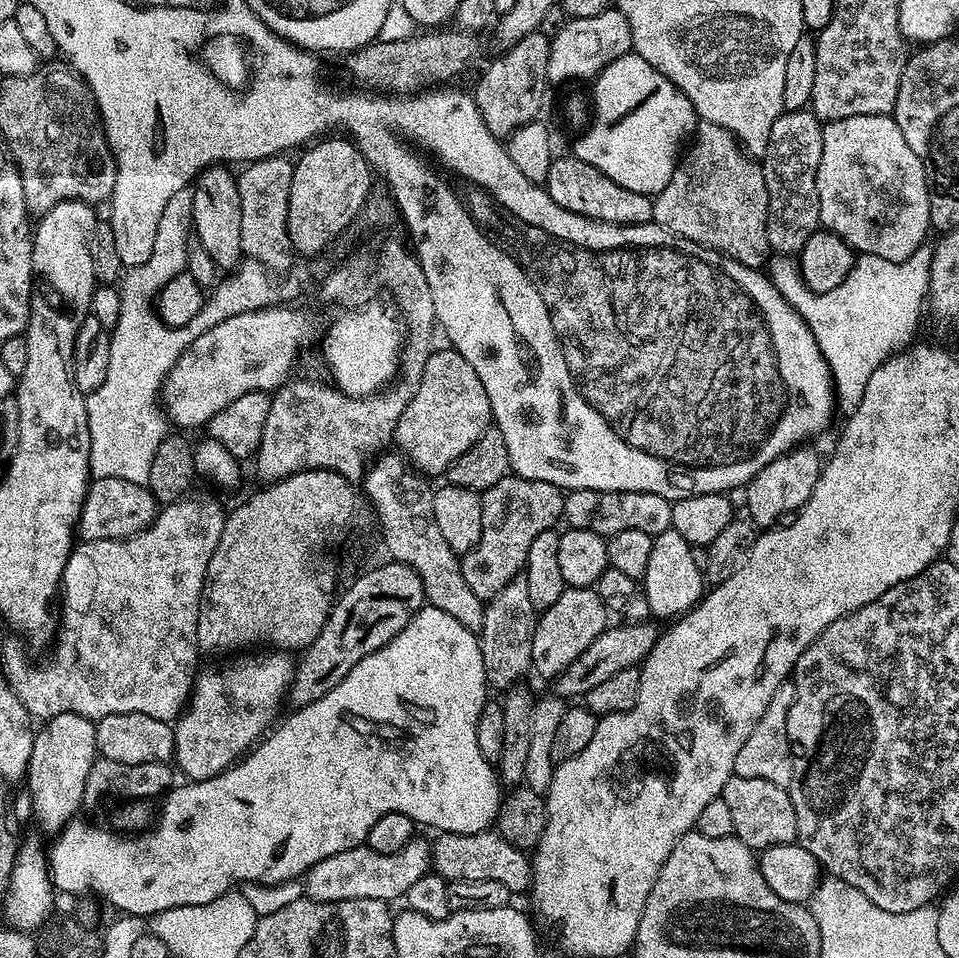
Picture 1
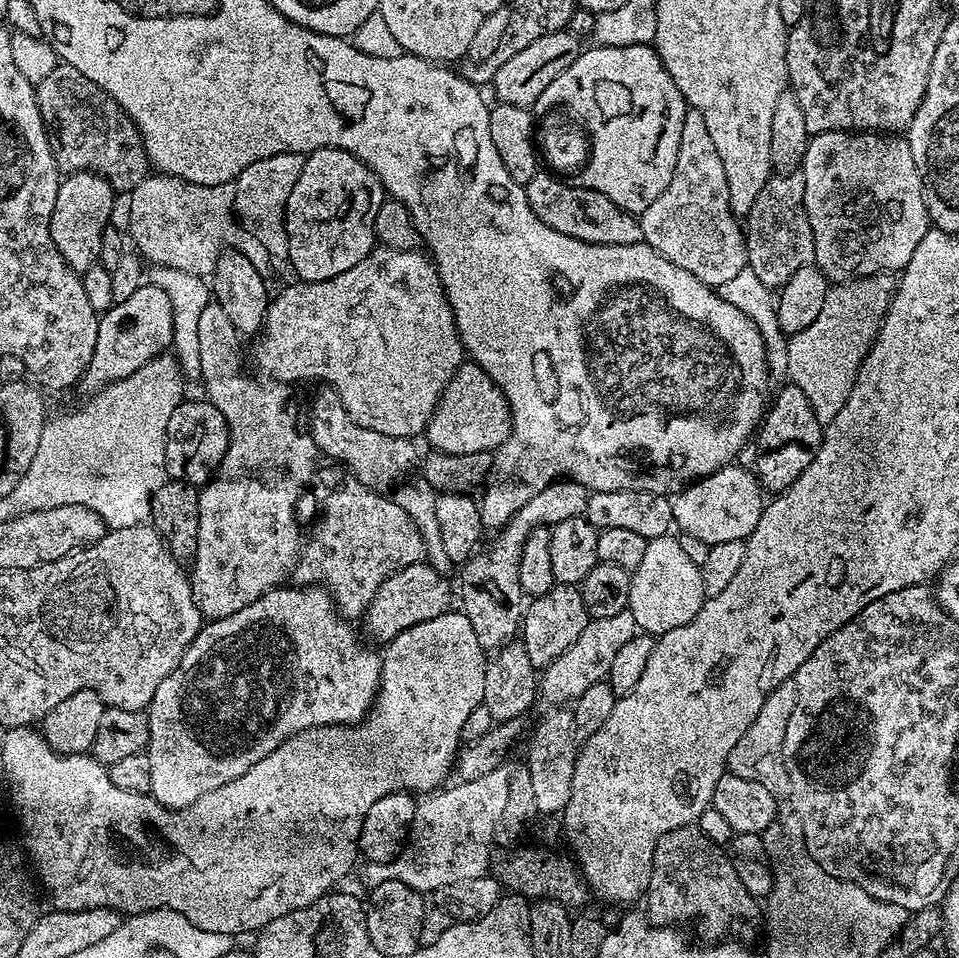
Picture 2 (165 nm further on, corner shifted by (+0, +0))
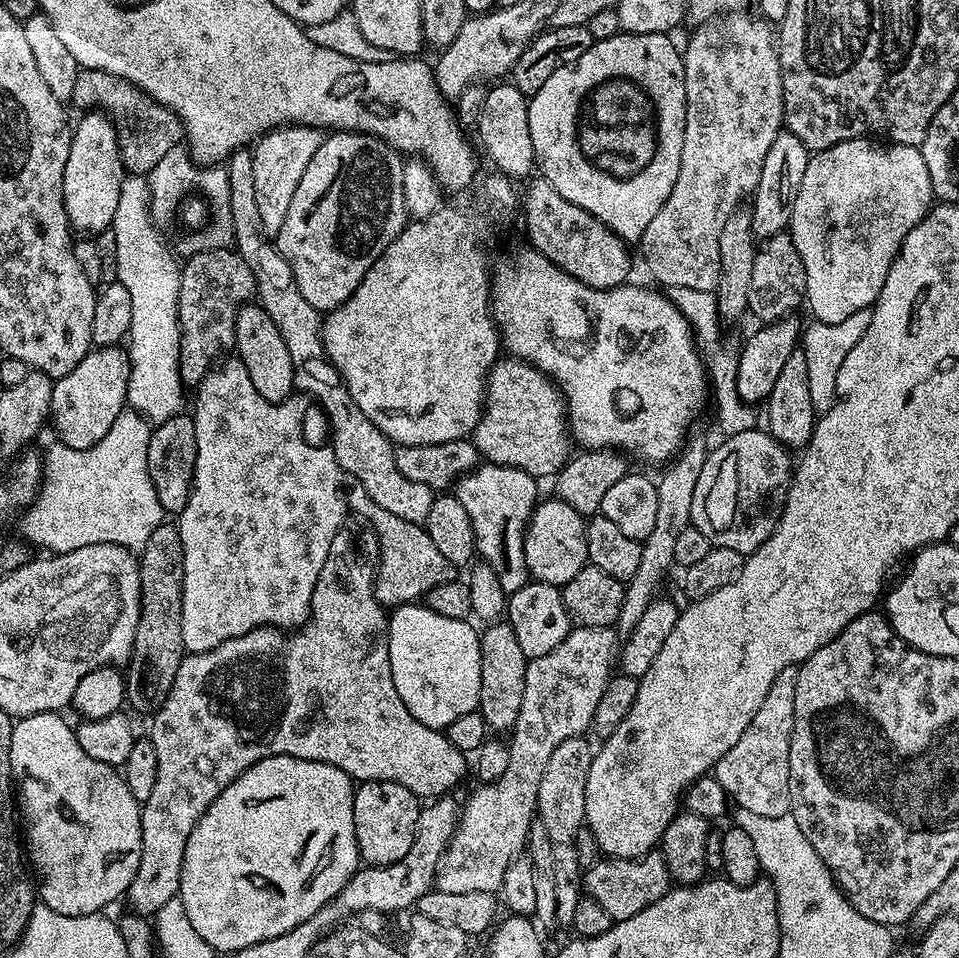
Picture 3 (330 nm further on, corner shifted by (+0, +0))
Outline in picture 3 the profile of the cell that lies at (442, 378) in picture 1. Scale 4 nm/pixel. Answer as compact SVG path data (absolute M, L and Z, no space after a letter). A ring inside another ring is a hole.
M497 359L488 371L484 410L470 439L487 463L514 466L537 478L555 477L574 448L565 398L552 377L538 371L533 364L504 359Z

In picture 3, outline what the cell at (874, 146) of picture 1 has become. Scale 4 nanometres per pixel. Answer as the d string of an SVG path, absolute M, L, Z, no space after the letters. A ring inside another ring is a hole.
M868 138L858 140L843 140L821 152L811 153L806 162L806 174L802 174L802 186L798 186L798 198L794 198L790 235L798 254L802 258L802 266L806 274L806 308L813 312L815 319L822 324L833 324L850 318L850 314L858 314L858 310L871 308L876 303L878 294L882 290L882 282L886 282L886 274L890 274L890 266L910 230L918 226L918 222L933 207L934 197L930 186L930 170L926 170L926 158L922 158L917 146L873 142Z

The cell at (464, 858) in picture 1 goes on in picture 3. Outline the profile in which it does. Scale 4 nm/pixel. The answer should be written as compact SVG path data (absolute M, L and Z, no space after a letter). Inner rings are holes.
M653 850L639 860L630 858L600 858L595 864L583 869L582 888L587 899L598 902L613 922L634 918L638 910L646 910L648 904L658 902L673 887L674 881L664 861L663 851Z

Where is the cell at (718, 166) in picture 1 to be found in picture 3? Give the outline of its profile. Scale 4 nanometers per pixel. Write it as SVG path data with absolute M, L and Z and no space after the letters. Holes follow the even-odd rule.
M737 10L731 14L721 15L707 22L701 23L700 28L688 40L688 45L683 45L684 81L686 82L686 126L682 138L682 162L678 166L678 182L674 182L674 190L670 190L670 198L662 202L662 210L654 214L650 226L646 226L646 234L638 242L638 249L644 255L644 264L648 272L657 280L657 285L665 289L689 288L690 290L706 290L715 292L720 283L720 251L718 238L722 234L722 226L726 226L726 218L738 207L741 207L740 196L747 197L755 192L758 178L762 174L762 162L766 158L768 141L773 140L784 128L784 95L782 94L782 70L780 69L780 54L777 41L774 39L773 25L759 15L747 16L747 11Z

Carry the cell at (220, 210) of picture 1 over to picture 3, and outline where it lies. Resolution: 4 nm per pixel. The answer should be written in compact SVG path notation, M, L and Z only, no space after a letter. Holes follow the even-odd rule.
M249 302L238 310L234 322L235 355L246 366L246 374L250 374L250 382L254 382L254 390L262 394L270 402L279 404L293 395L298 370L292 365L290 350L286 350L286 342L282 342L282 334L278 334L278 326L270 319L270 314L261 308L259 303Z

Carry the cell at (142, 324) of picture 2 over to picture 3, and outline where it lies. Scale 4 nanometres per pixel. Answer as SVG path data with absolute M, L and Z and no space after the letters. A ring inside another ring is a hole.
M117 345L91 349L68 374L52 385L50 422L54 424L57 441L71 449L84 450L106 436L107 430L124 411L128 397L129 358L127 351Z

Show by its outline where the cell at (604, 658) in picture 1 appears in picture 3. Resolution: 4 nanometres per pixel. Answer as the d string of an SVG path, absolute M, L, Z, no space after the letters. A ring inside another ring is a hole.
M352 522L345 523L338 534L334 534L334 542L330 542L330 555L326 558L326 566L322 566L322 574L318 574L318 582L314 586L314 598L312 599L312 612L308 615L306 623L300 625L299 628L289 631L285 634L279 628L273 628L271 626L265 626L263 628L255 628L250 630L246 634L242 634L238 638L230 638L226 642L222 642L218 646L214 646L214 650L206 650L205 652L188 652L185 655L184 661L178 666L178 674L174 674L174 684L172 689L166 698L161 702L159 708L156 709L152 720L152 732L150 732L150 738L154 742L154 750L158 753L158 778L154 782L154 790L150 793L150 798L146 798L142 801L142 807L140 809L140 825L142 826L142 858L140 860L140 869L136 872L136 876L130 882L128 891L126 893L126 901L133 913L138 916L147 916L149 918L155 917L154 914L163 913L166 902L177 899L180 895L180 879L182 878L182 862L184 861L184 855L186 854L186 842L190 842L190 834L194 830L194 826L202 818L202 814L206 814L206 810L214 802L214 798L218 798L218 794L222 794L222 790L226 790L226 786L230 786L230 782L234 782L234 778L238 778L246 771L250 766L254 766L258 762L262 762L266 758L271 756L293 756L294 758L306 758L307 760L317 760L318 762L326 762L327 764L333 764L338 766L347 776L351 776L353 781L363 782L366 780L389 780L390 782L398 782L402 786L406 786L406 790L410 790L418 798L435 798L438 796L447 796L453 791L452 787L455 784L460 784L464 780L464 775L469 775L470 772L470 760L465 753L460 752L455 748L450 741L448 741L447 735L441 729L431 728L426 726L422 722L418 722L418 718L414 718L414 714L410 714L410 710L406 710L406 706L402 702L402 698L398 698L398 690L394 690L394 674L390 670L390 650L388 649L388 617L389 613L386 611L383 604L378 602L376 597L376 570L378 567L378 561L380 559L380 539L376 536L374 531L367 523L356 522L360 524L352 524Z

